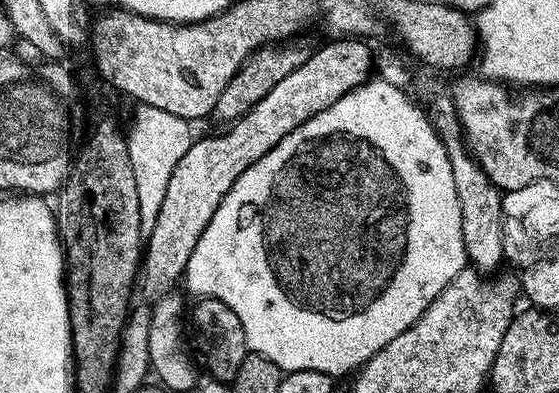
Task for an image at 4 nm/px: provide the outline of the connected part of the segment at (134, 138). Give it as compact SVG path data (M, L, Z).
M139 104L134 108L129 128L126 128L128 153L133 167L134 182L137 183L139 206L139 234L141 239L148 239L154 232L159 207L166 196L167 183L178 161L189 150L194 139L193 125L177 115L168 114L149 104Z

